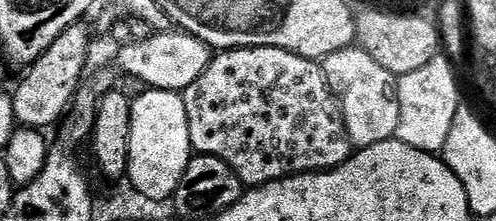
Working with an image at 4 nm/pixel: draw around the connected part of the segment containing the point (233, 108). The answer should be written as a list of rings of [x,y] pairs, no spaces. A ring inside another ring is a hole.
[[[234,48],[220,54],[220,64],[216,64],[216,68],[206,69],[197,80],[200,81],[200,84],[212,84],[212,88],[208,88],[208,92],[200,92],[200,88],[196,88],[196,92],[184,89],[182,93],[186,114],[192,112],[192,116],[188,119],[188,125],[190,126],[190,142],[193,153],[224,160],[234,171],[240,168],[240,172],[244,172],[244,176],[248,176],[248,180],[264,180],[264,160],[272,160],[272,164],[268,164],[268,172],[287,172],[288,174],[288,168],[304,168],[308,174],[311,174],[327,172],[324,164],[329,164],[332,170],[341,168],[354,154],[354,147],[348,140],[347,130],[344,129],[344,117],[341,105],[338,103],[337,93],[324,79],[324,69],[315,60],[306,60],[281,48]],[[256,84],[280,84],[280,88],[256,88]],[[296,84],[320,84],[320,92],[312,92],[312,88],[296,88]]]

